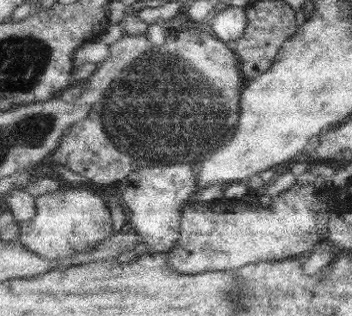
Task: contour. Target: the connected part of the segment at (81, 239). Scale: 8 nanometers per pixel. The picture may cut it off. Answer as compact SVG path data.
M65 184L62 188L38 195L35 198L36 213L18 227L18 239L28 250L42 258L58 259L62 265L74 263L73 256L80 251L92 249L96 243L114 233L111 209L106 200L93 194L88 185L72 186Z

